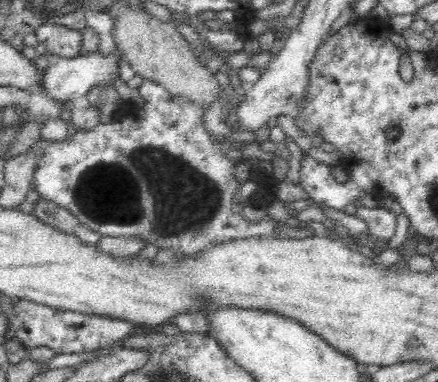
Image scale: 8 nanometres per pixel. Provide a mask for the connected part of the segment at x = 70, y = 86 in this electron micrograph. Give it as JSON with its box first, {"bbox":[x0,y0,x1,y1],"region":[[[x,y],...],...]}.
{"bbox":[39,52,121,104],"region":[[[96,52],[87,55],[77,55],[73,58],[65,58],[59,56],[56,62],[45,66],[39,89],[43,89],[47,93],[47,97],[59,103],[72,104],[74,100],[86,95],[91,86],[95,84],[112,84],[113,78],[117,78],[117,62],[121,60],[119,53],[111,53],[106,57]]]}

